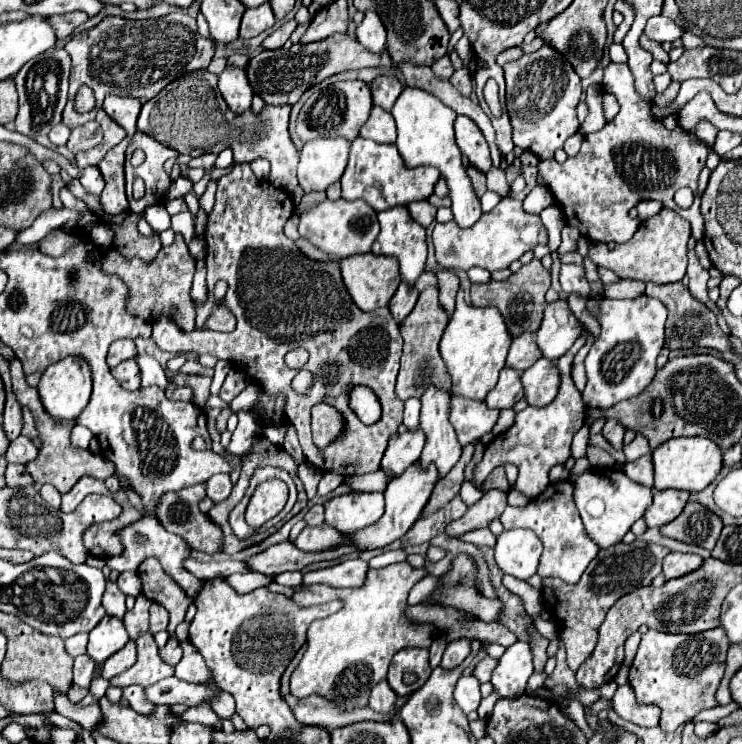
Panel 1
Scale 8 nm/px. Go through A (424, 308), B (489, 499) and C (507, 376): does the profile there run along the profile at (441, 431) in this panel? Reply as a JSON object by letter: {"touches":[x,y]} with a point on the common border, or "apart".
{"A":{"touches":[436,386]},"B":"apart","C":"apart"}

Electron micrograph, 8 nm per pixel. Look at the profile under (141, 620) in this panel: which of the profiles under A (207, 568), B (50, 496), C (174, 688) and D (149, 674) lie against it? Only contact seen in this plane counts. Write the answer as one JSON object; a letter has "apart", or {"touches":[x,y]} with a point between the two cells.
{"A":"apart","B":"apart","C":"apart","D":{"touches":[140,633]}}

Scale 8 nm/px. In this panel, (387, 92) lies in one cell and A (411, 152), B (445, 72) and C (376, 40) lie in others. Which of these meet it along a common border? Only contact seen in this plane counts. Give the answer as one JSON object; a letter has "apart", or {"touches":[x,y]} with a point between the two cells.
{"A":{"touches":[396,99]},"B":"apart","C":"apart"}

